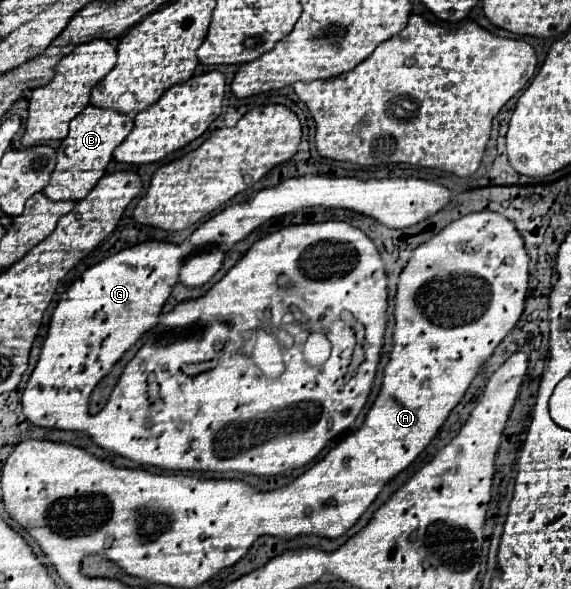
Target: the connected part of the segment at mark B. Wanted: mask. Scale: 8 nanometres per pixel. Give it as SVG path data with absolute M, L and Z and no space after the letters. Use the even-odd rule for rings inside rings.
M87 106L81 114L71 120L71 128L67 138L57 148L57 164L51 172L49 184L43 188L43 194L51 200L73 200L79 202L85 198L97 180L105 174L107 164L113 158L113 150L119 142L123 142L133 130L133 120L121 112L111 108L95 108Z

